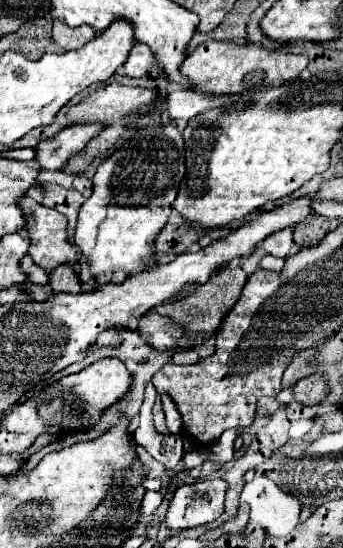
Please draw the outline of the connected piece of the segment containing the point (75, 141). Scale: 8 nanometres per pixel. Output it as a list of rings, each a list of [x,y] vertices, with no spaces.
[[[87,123],[87,125],[73,125],[67,129],[61,129],[53,139],[41,141],[37,147],[35,161],[41,165],[41,169],[61,169],[73,155],[85,149],[85,145],[97,137],[97,133],[103,129],[103,123]]]

